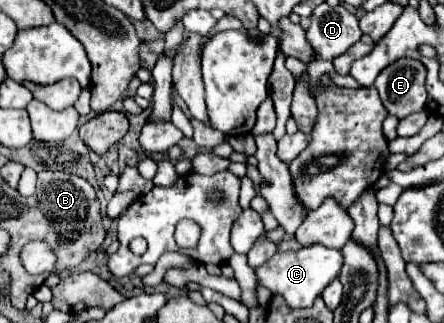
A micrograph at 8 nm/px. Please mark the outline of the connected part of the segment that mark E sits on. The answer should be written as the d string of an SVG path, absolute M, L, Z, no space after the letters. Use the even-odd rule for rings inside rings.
M402 57L394 65L388 65L374 81L384 107L398 119L424 109L428 99L424 85L426 67L418 59L410 57Z

